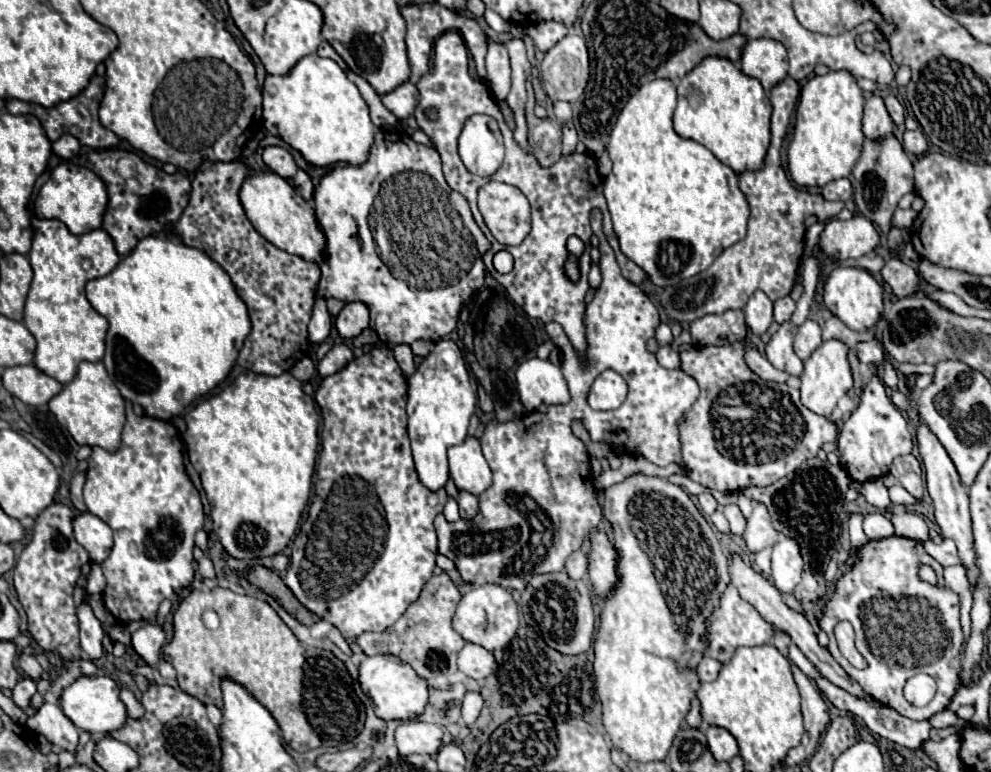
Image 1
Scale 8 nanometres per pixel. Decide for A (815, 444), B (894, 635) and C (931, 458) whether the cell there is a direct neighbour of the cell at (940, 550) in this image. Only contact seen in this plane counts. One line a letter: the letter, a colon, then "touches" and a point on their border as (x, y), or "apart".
A: apart
B: touches (932, 556)
C: touches (956, 547)

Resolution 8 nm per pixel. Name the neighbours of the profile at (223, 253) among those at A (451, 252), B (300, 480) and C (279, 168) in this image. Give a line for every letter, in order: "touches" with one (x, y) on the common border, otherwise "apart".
A: touches (319, 280)
B: touches (267, 374)
C: apart

